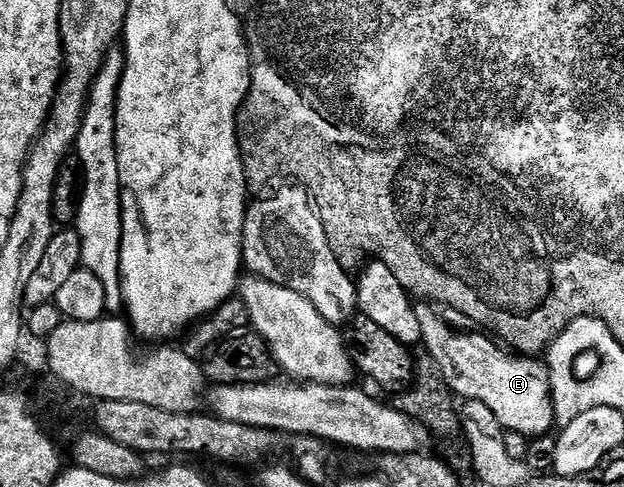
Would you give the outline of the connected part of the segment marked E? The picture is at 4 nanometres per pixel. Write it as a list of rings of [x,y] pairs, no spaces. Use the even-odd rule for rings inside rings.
[[[433,304],[417,306],[421,342],[435,364],[439,364],[454,395],[461,400],[487,404],[495,412],[501,429],[510,435],[522,434],[525,440],[548,435],[555,426],[548,369],[542,363],[540,366],[536,357],[511,356],[508,349],[497,350],[498,343],[488,333],[464,334],[448,316],[444,309]]]

